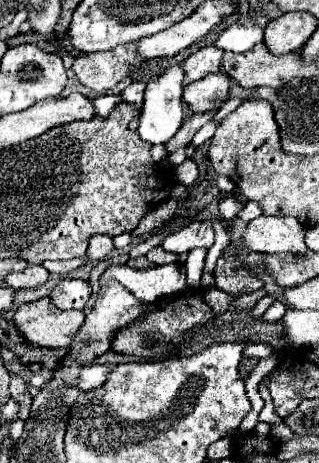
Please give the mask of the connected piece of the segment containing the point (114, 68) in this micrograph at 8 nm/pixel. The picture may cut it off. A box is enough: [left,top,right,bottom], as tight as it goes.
[72,42,146,92]

